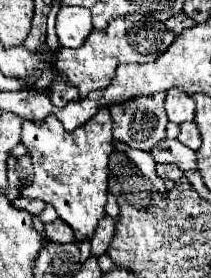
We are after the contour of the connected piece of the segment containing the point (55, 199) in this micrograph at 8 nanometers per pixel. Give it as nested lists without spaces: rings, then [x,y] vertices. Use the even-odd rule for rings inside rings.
[[[99,110],[89,122],[85,122],[75,132],[65,132],[57,116],[49,114],[41,122],[27,120],[23,124],[23,144],[31,154],[35,178],[31,188],[27,188],[29,198],[39,198],[45,204],[51,204],[59,218],[67,222],[73,232],[75,240],[91,240],[97,224],[105,218],[105,204],[107,204],[107,158],[113,152],[111,140],[111,126],[113,120],[109,110]]]

